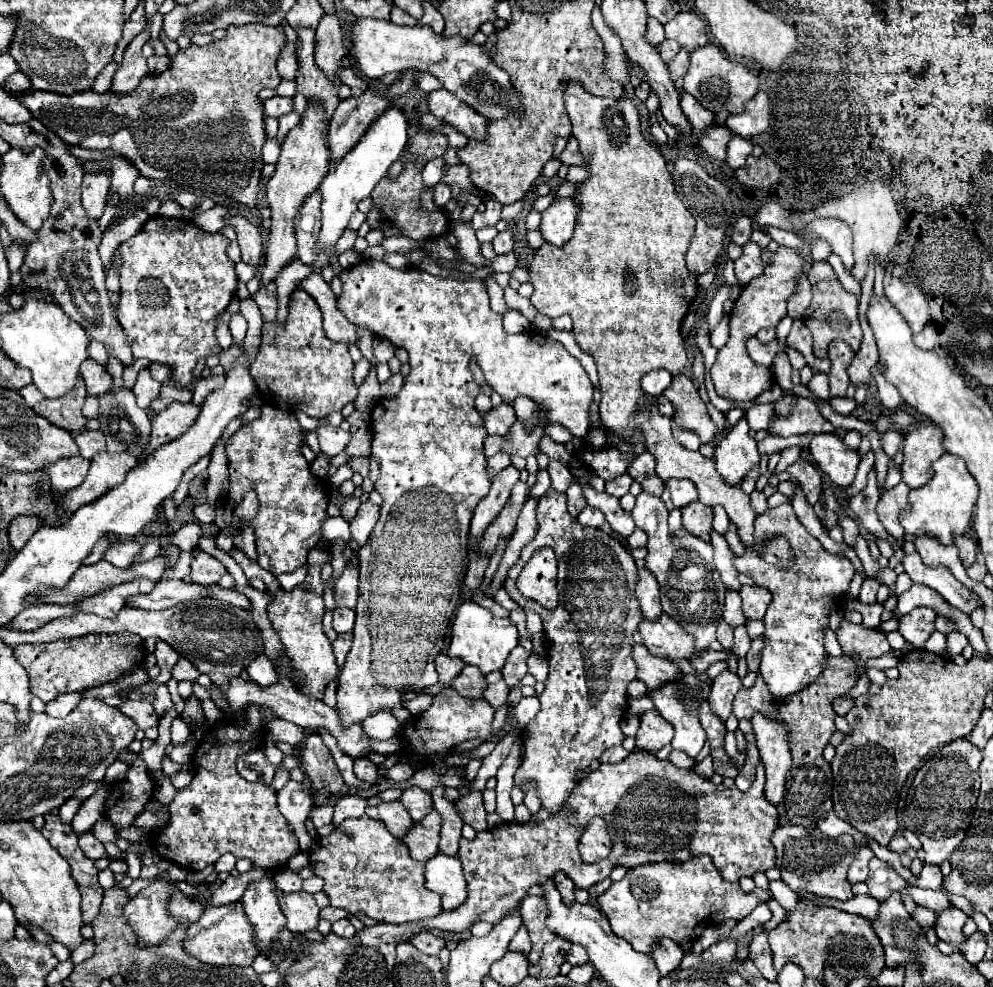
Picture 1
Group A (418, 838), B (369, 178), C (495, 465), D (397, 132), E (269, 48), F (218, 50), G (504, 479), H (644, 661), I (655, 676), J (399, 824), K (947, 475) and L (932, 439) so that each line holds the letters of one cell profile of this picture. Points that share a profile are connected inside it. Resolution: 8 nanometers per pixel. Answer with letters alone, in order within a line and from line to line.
A
B D
C
E F
G
H I
J
K
L

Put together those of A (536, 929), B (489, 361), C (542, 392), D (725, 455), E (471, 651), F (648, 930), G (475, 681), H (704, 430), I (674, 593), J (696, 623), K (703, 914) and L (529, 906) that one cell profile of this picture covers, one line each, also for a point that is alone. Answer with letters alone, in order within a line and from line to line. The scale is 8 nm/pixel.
A L
B C
D
E
F K
G
H
I J

